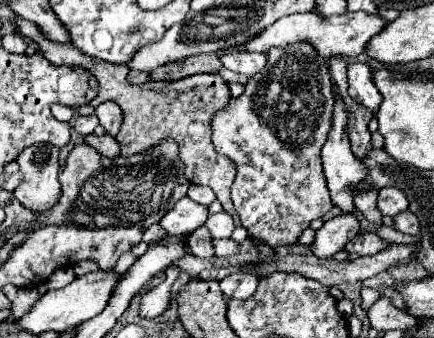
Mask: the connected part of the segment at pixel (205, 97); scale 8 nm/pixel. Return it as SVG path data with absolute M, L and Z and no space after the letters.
M17 18L17 32L35 40L45 58L51 60L53 64L69 64L69 66L81 66L87 72L93 72L93 76L99 82L99 96L95 96L89 106L99 106L101 102L113 100L121 106L123 110L123 126L121 126L117 142L121 144L121 152L123 156L133 156L137 152L145 152L157 144L161 144L161 140L165 138L173 138L179 146L179 156L181 162L187 166L187 180L189 184L205 184L209 188L213 188L217 200L223 204L223 210L229 212L231 216L235 216L235 224L241 226L237 212L233 208L233 200L231 200L231 184L235 180L235 162L221 156L219 152L215 152L213 142L211 142L211 118L215 112L223 110L229 100L231 100L231 90L229 84L217 74L195 74L177 82L145 82L141 86L133 86L127 82L127 74L129 68L125 64L109 64L103 60L93 60L91 56L85 56L83 52L77 52L77 48L69 46L69 44L55 44L51 40L47 40L39 28L23 18Z

